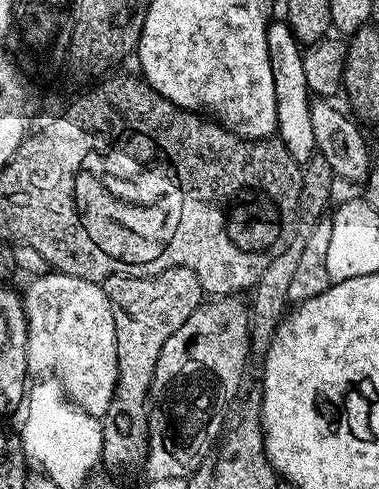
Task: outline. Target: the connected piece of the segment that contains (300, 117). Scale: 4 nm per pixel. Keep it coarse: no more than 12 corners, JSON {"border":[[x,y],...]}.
{"border":[[284,19],[267,30],[276,135],[298,162],[317,152],[303,48]]}

